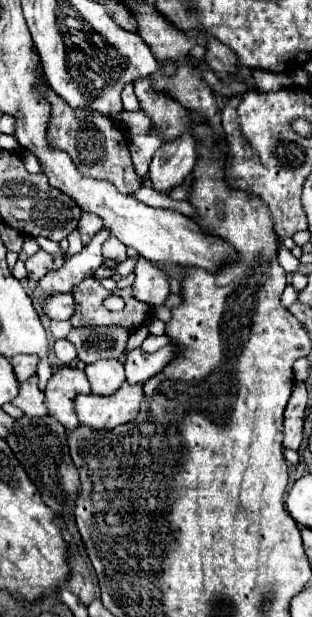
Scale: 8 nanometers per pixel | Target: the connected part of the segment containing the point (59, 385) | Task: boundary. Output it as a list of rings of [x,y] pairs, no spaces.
[[[74,367],[58,369],[46,387],[48,415],[56,417],[69,431],[78,427],[78,417],[74,415],[74,399],[80,393],[90,393],[90,383],[84,371]]]

